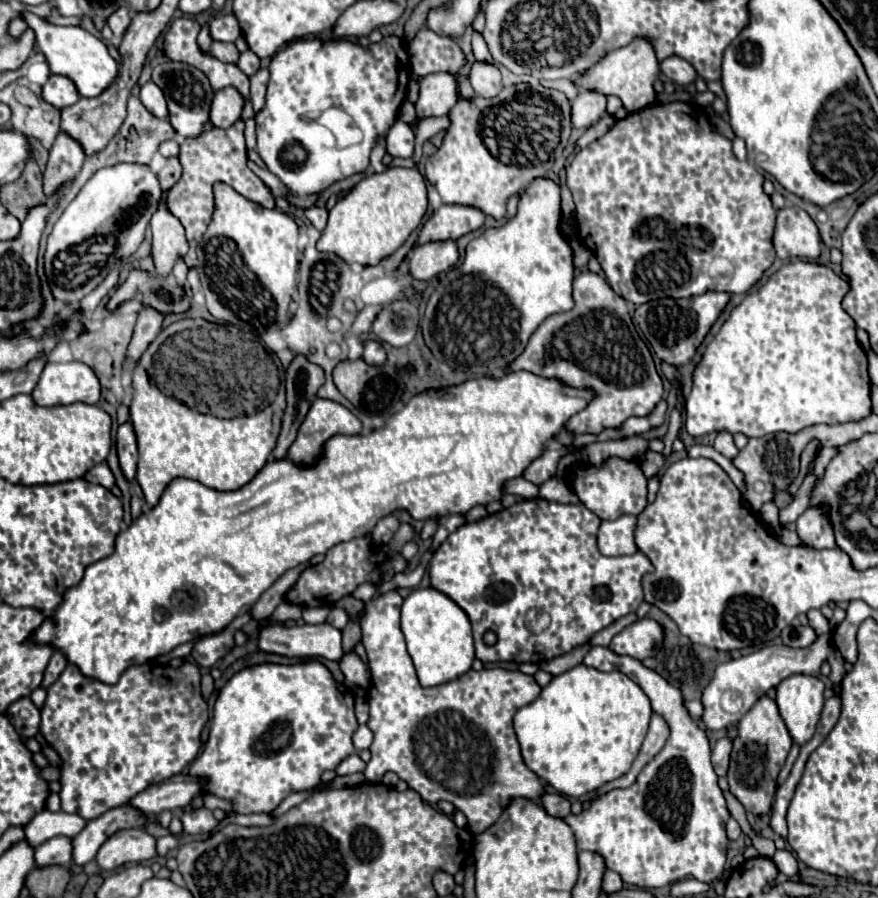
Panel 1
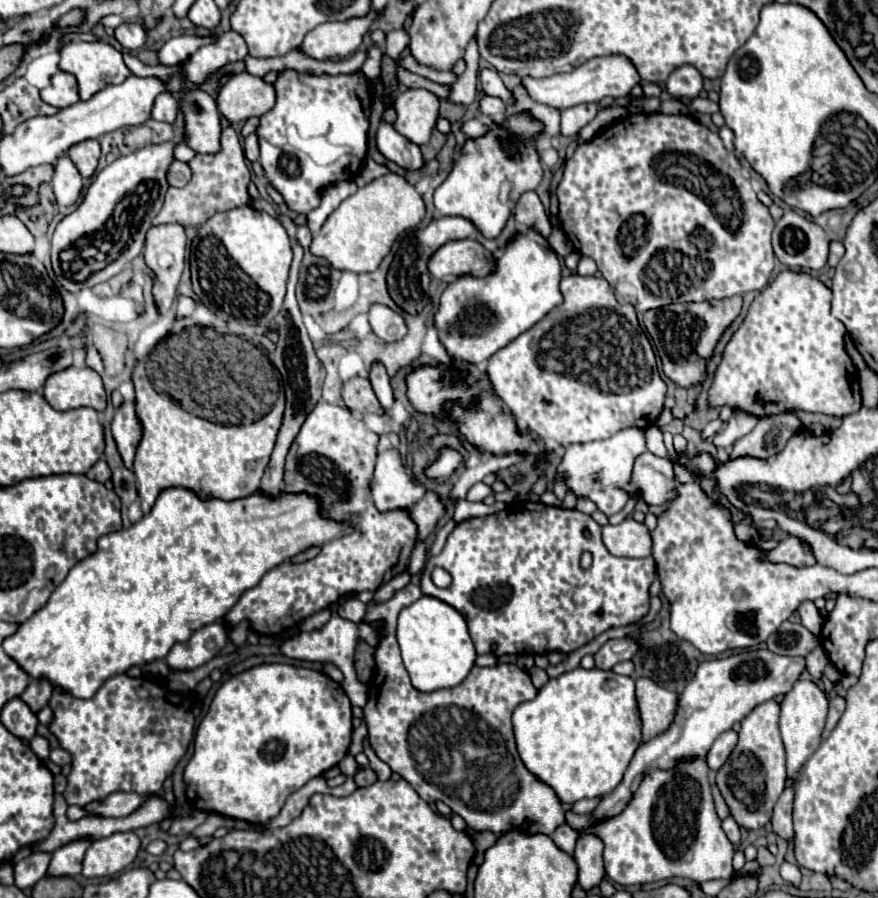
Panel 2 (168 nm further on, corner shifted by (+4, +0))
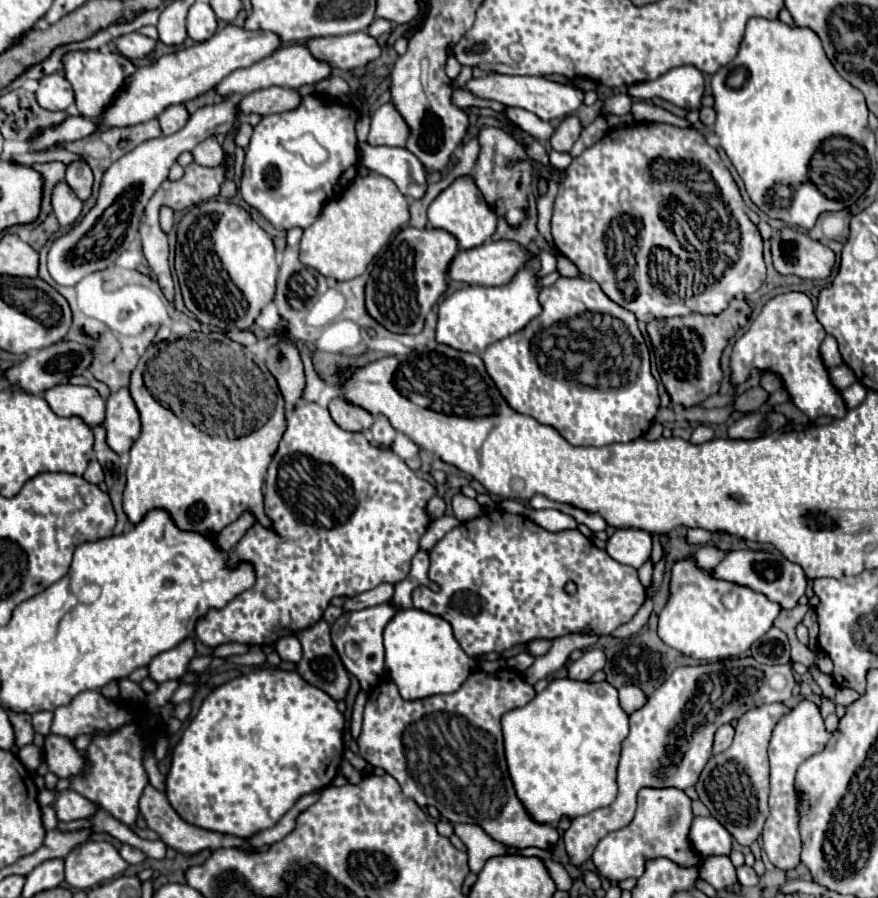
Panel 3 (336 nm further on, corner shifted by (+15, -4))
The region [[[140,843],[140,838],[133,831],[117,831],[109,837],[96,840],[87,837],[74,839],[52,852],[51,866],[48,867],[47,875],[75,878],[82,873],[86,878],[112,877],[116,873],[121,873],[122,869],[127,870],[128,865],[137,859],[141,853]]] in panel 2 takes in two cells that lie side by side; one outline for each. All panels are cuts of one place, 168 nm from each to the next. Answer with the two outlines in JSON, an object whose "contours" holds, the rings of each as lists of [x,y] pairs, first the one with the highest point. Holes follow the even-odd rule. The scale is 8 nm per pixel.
{"contours":[[[[117,831],[109,837],[101,837],[92,840],[90,847],[85,853],[82,862],[81,873],[87,877],[112,877],[116,873],[121,873],[122,869],[127,870],[128,865],[135,861],[141,853],[140,838],[133,831]]],[[[91,838],[74,839],[52,852],[51,866],[47,875],[53,877],[73,877],[81,873],[85,853],[92,843]]]]}

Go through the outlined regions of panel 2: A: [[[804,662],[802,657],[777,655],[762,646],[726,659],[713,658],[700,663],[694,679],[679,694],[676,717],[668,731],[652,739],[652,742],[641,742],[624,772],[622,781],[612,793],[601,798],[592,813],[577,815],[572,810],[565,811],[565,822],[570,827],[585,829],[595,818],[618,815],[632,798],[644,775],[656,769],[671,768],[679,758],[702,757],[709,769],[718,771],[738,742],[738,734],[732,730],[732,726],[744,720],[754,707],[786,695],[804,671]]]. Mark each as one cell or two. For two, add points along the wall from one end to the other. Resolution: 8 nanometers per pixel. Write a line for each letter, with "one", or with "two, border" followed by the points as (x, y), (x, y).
A: two, border (731, 730), (722, 732), (713, 741), (705, 758)

